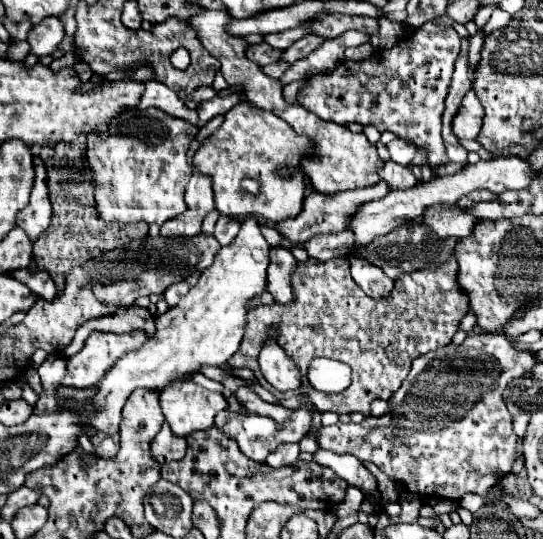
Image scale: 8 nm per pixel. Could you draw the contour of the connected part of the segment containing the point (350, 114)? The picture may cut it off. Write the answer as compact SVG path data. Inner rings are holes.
M428 21L420 29L402 35L398 43L390 49L378 49L364 61L342 61L334 71L314 75L306 81L306 85L298 91L298 105L312 111L324 121L334 123L362 123L374 125L378 131L392 131L396 137L412 141L428 149L428 162L432 169L446 165L450 159L446 155L446 147L440 135L440 117L444 111L444 99L448 93L450 77L454 73L454 61L460 53L460 37L454 27L440 25L436 21Z

